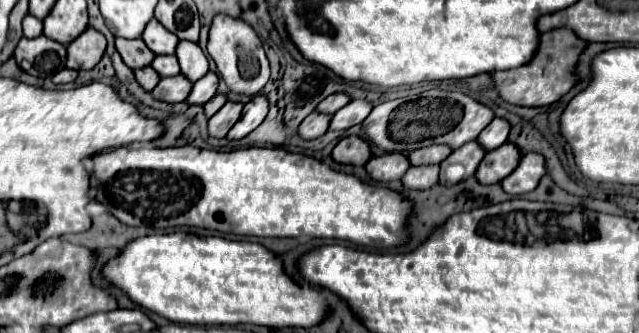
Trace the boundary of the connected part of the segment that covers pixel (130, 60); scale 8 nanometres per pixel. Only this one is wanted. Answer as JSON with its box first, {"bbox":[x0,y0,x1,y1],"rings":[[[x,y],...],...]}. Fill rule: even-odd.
{"bbox":[116,37,154,69],"rings":[[[116,37],[116,51],[120,53],[122,61],[130,69],[148,67],[152,63],[152,59],[154,59],[154,53],[146,47],[146,43],[142,43],[142,39],[122,39],[122,37]]]}

